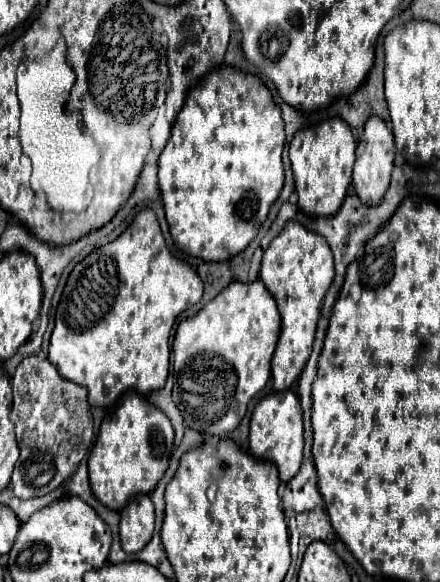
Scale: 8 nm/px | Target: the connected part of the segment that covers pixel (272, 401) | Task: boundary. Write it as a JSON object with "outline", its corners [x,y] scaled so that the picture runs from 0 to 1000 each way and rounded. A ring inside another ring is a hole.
{"outline":[[[666,672],[607,679],[575,706],[566,737],[566,778],[584,789],[616,792],[634,806],[634,823],[652,830],[684,802],[689,789],[689,713],[680,686]]]}

